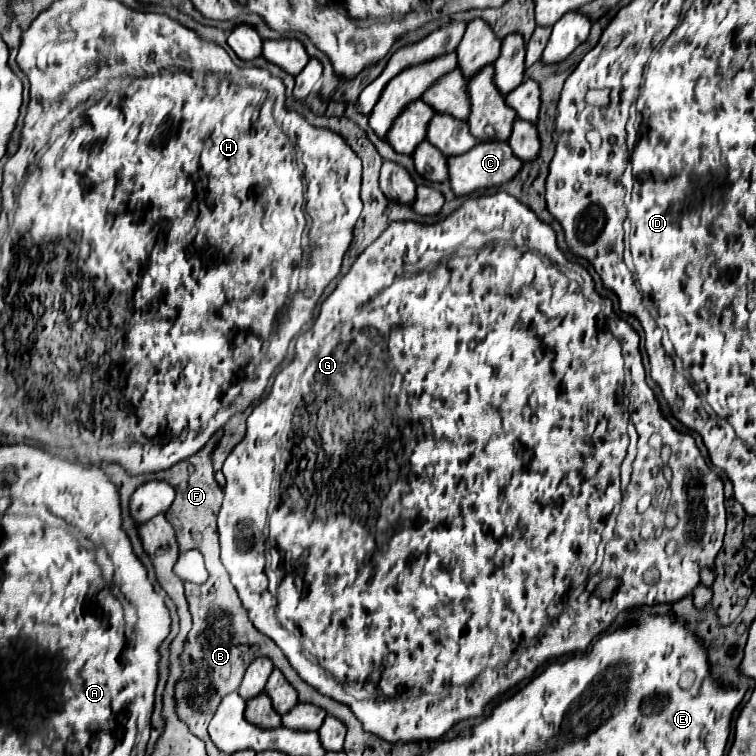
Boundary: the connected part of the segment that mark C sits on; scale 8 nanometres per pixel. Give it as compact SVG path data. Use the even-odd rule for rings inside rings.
M488 141L488 143L476 143L466 155L454 155L454 159L448 159L448 177L450 177L450 189L454 195L462 197L478 189L486 187L498 187L506 181L510 181L518 169L522 167L522 161L512 153L508 143L502 141Z

